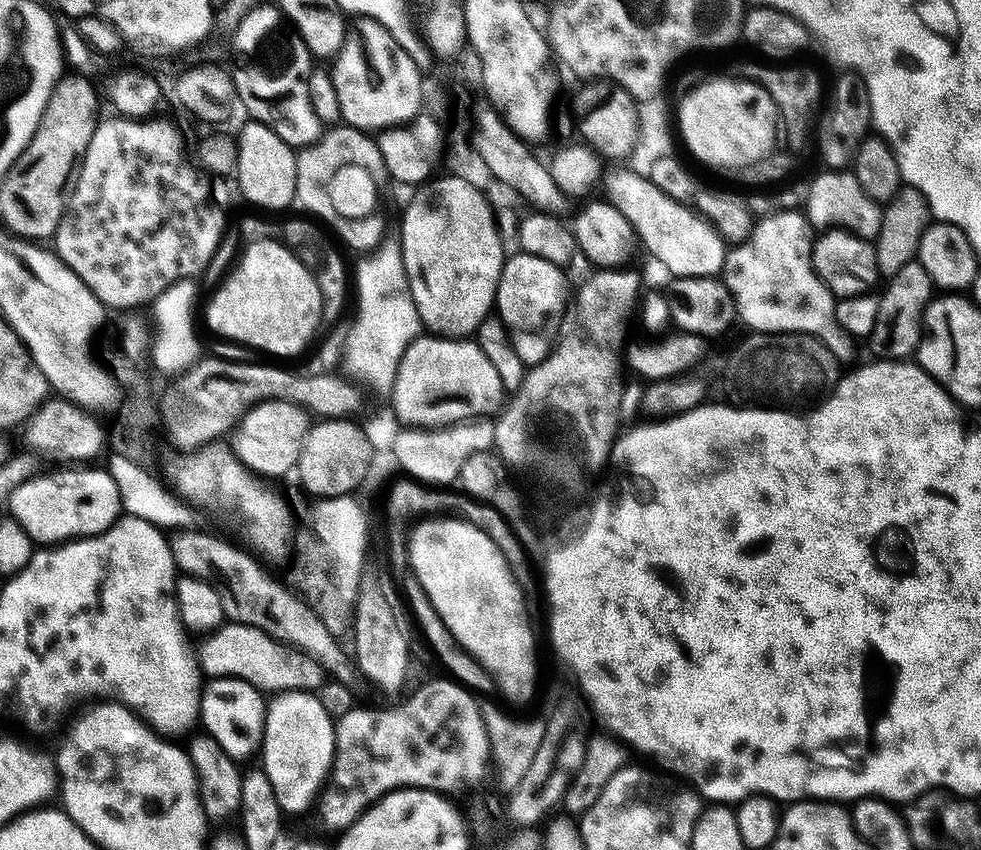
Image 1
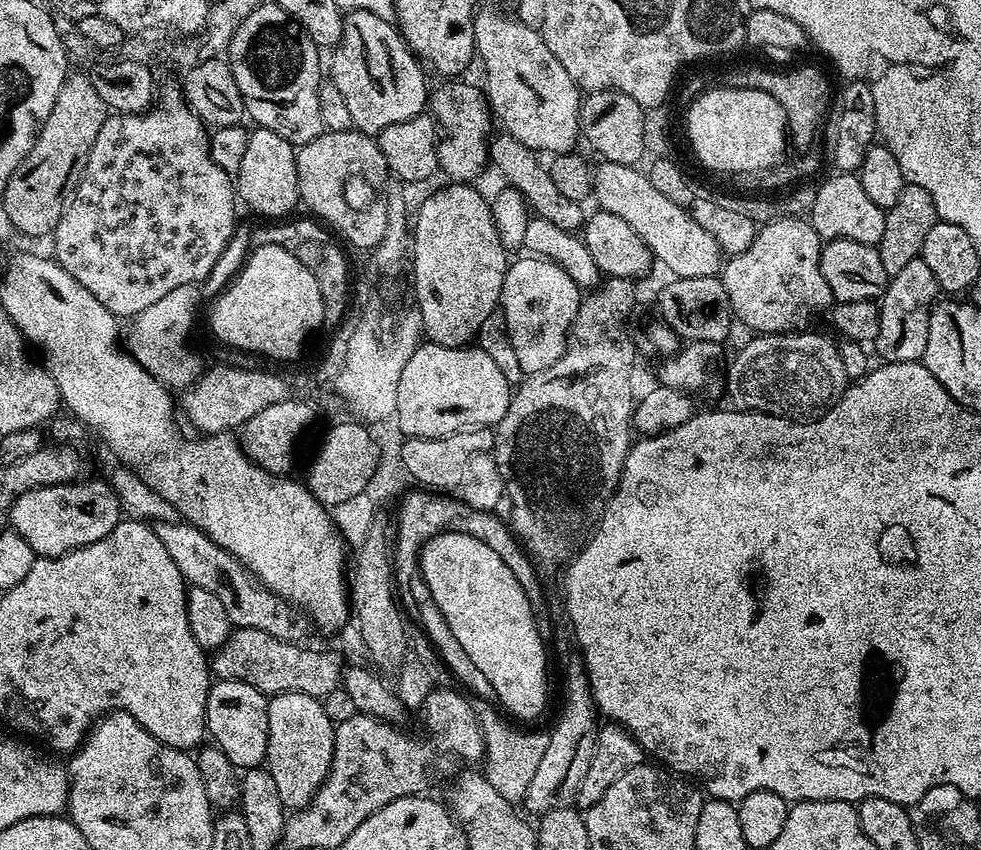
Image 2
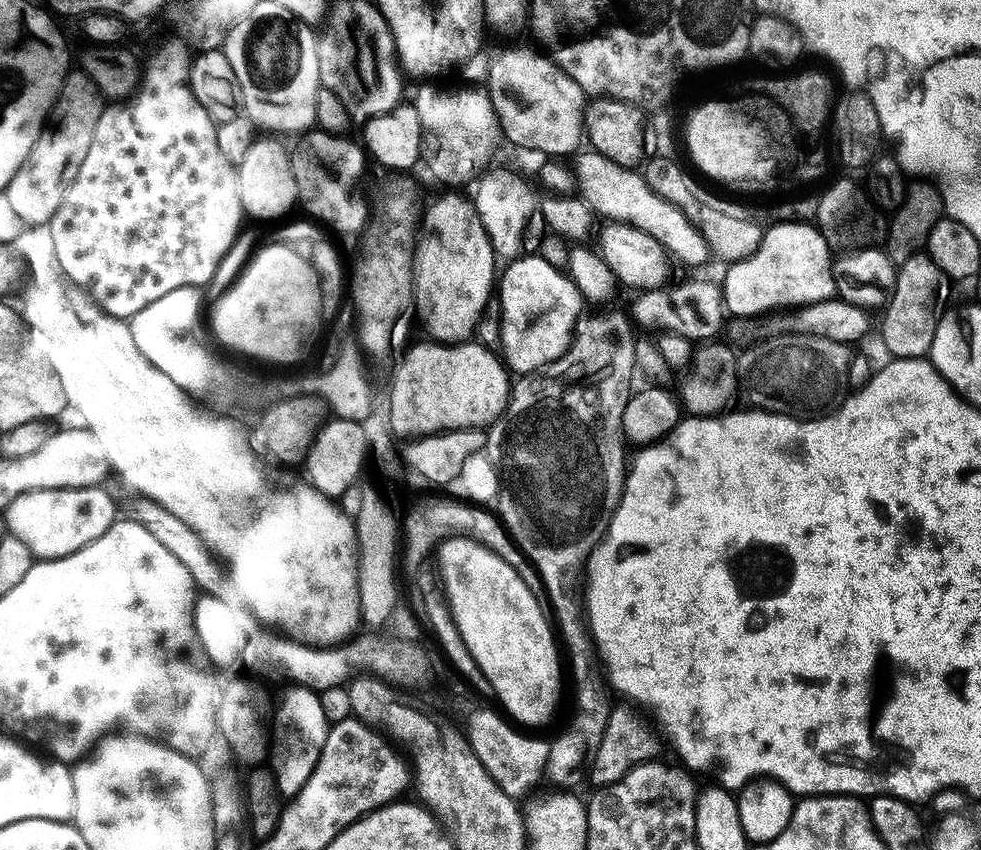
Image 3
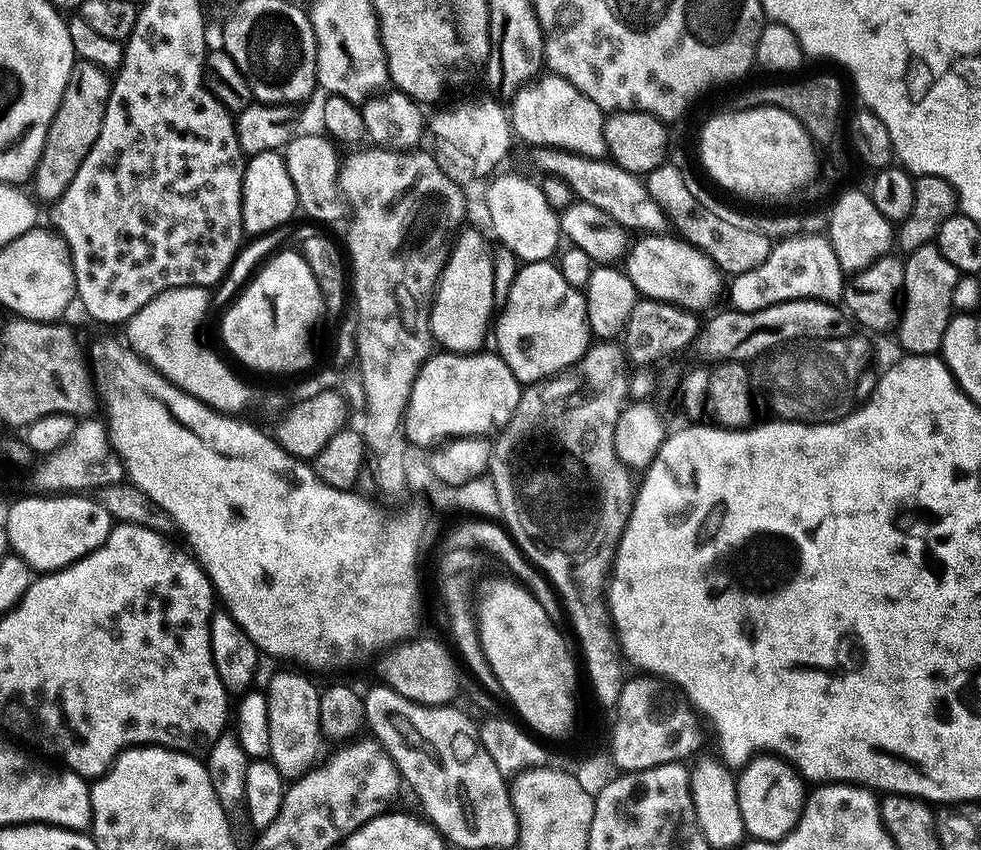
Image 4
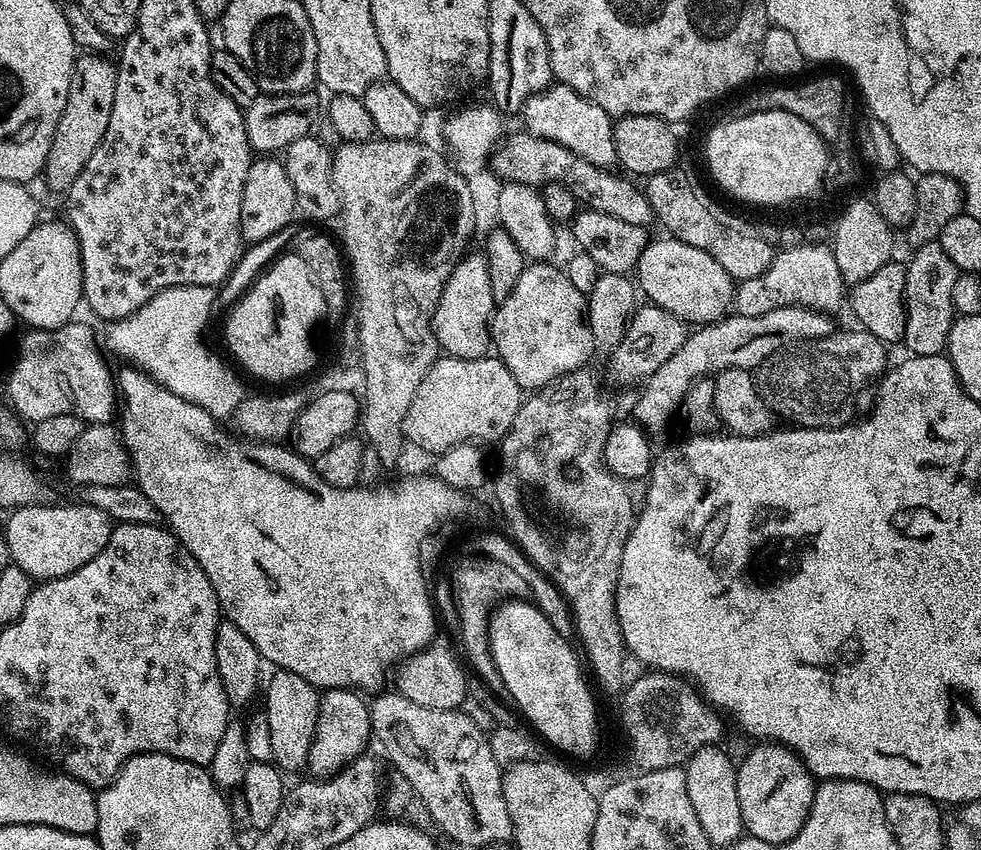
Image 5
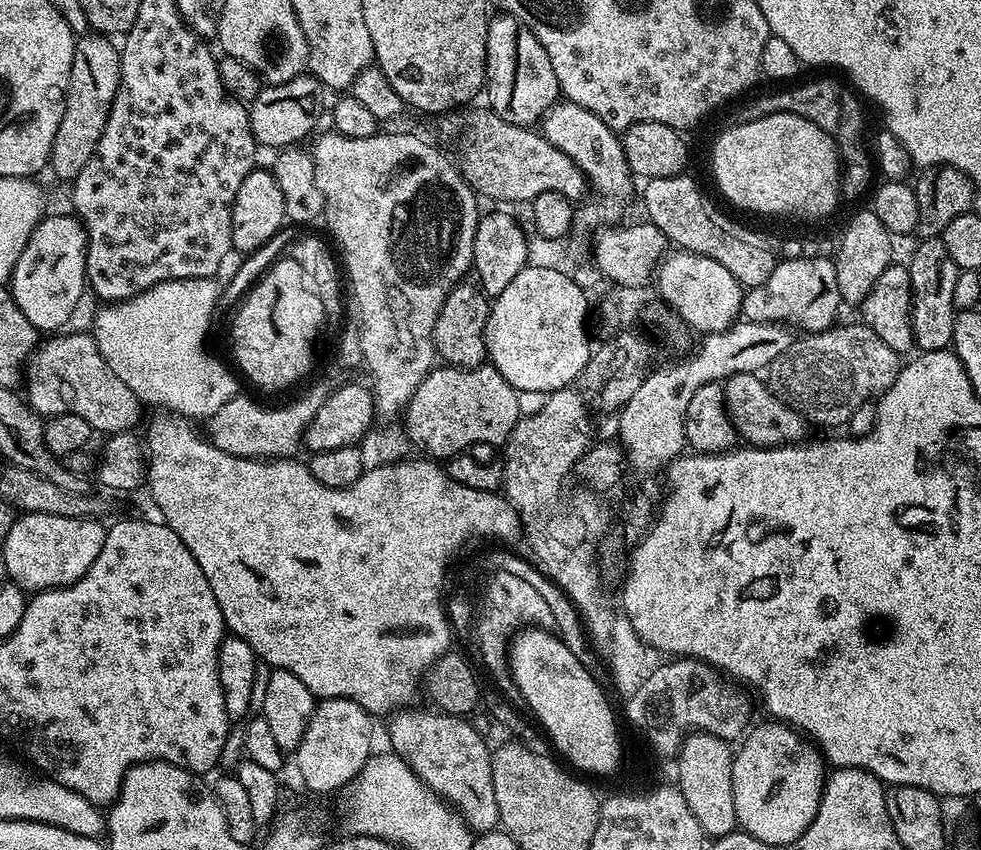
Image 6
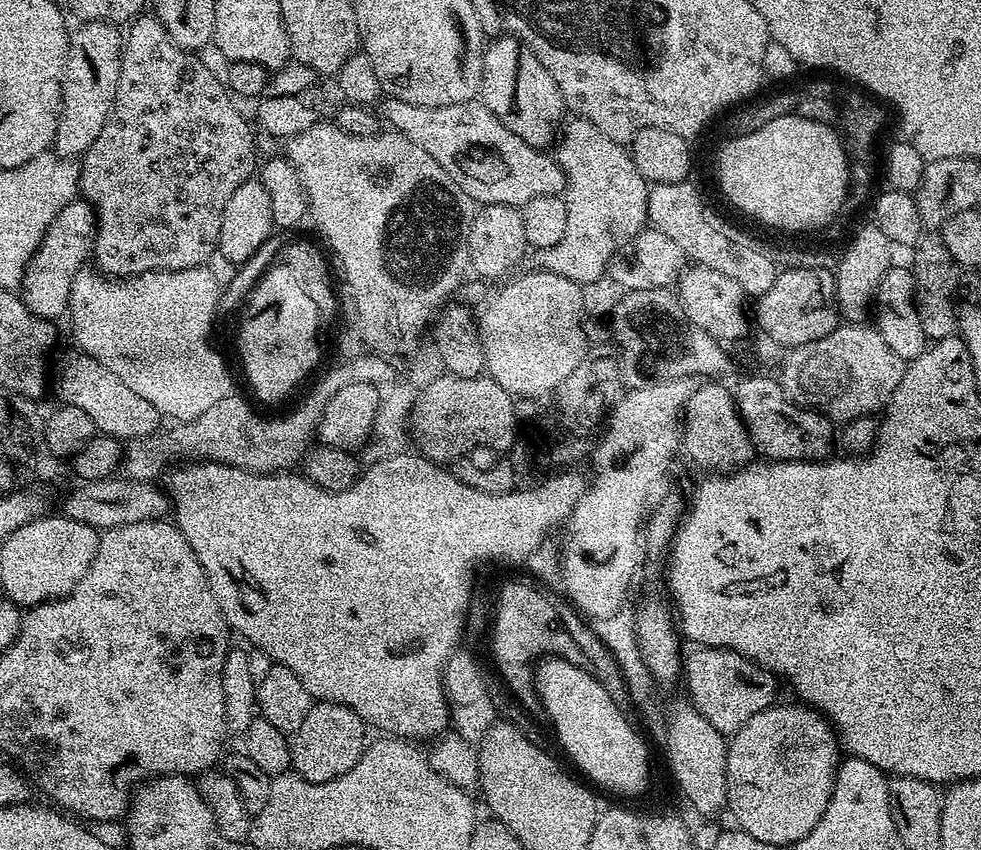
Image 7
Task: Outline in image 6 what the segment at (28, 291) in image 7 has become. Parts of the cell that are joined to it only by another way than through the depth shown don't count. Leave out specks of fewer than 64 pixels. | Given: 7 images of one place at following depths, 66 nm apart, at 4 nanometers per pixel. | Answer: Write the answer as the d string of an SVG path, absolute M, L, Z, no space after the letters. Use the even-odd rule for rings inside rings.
M75 214L68 216L45 215L37 224L22 254L18 256L18 262L8 279L8 289L14 298L22 314L30 319L38 332L51 333L65 327L64 324L76 312L80 304L80 284L82 288L82 277L86 266L86 254L88 253L88 235L84 232L84 225L80 223L80 217Z

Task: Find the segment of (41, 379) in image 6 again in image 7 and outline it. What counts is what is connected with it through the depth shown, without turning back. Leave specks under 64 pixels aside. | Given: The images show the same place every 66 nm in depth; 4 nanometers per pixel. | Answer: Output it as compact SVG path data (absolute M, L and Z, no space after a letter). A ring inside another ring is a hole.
M73 351L73 356L68 356L60 364L60 381L55 381L54 392L60 395L61 405L78 407L83 413L88 414L97 433L112 436L114 439L127 442L130 440L144 440L152 436L160 428L162 417L160 412L146 398L142 398L135 390L130 390L126 382L118 378L102 362L85 352Z

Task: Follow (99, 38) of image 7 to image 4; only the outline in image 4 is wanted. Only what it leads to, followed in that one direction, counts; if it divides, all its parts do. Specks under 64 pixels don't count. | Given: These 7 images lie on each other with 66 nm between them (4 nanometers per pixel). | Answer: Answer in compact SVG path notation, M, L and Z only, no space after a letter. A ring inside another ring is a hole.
M85 60L76 61L70 70L70 82L66 82L66 94L62 94L58 114L54 114L54 122L50 122L40 161L30 180L30 184L36 187L34 196L37 201L55 202L66 190L66 186L74 182L78 166L86 162L86 154L90 154L102 130L102 118L106 118L106 102L110 98L111 89L109 73Z

